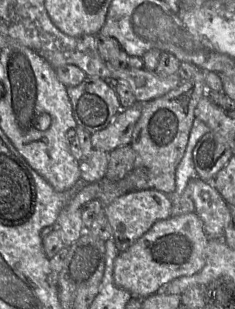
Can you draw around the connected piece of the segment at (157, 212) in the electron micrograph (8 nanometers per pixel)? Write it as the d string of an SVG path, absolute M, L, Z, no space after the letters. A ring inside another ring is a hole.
M146 189L126 193L105 208L105 214L113 230L113 237L119 252L128 250L138 239L140 239L150 228L160 220L172 216L173 203L168 195L155 190Z

